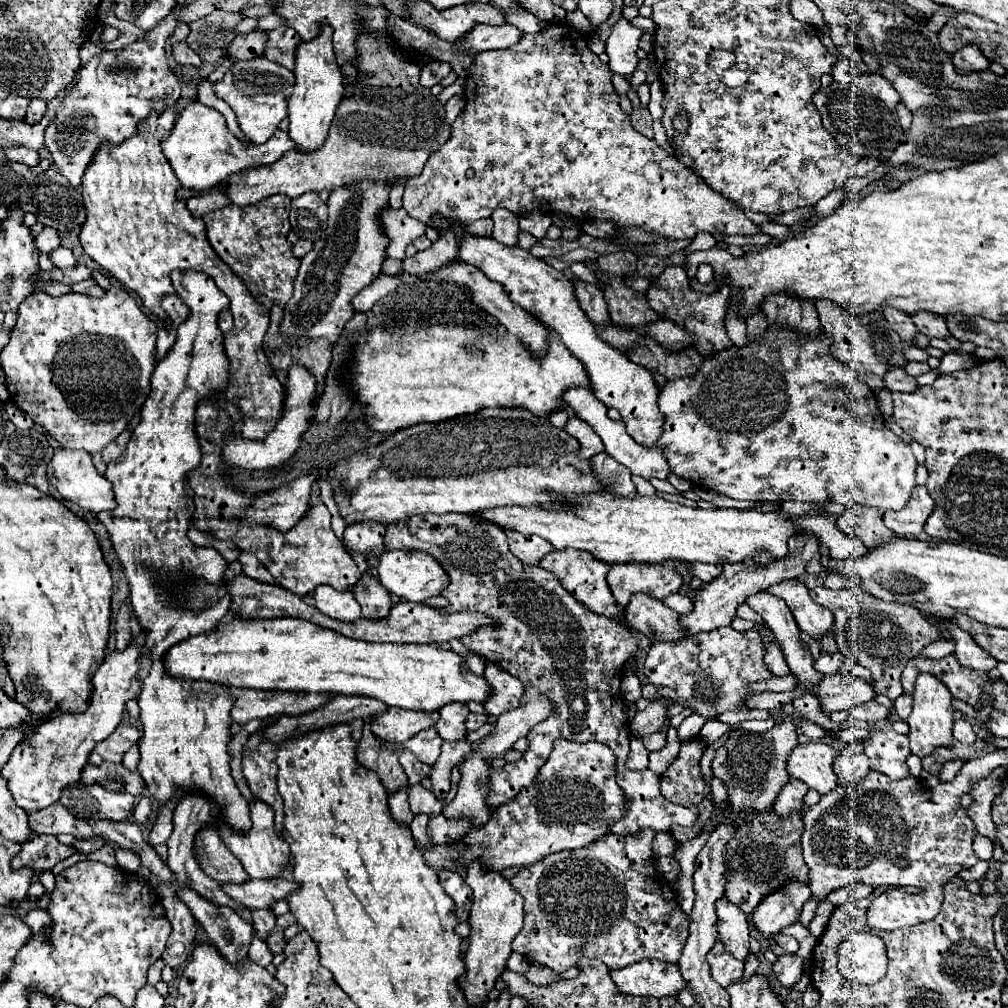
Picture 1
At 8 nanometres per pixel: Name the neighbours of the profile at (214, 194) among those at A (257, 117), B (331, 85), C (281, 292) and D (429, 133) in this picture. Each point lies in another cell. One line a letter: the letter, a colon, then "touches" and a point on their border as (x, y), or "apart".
A: apart
B: apart
C: touches (215, 210)
D: touches (227, 191)

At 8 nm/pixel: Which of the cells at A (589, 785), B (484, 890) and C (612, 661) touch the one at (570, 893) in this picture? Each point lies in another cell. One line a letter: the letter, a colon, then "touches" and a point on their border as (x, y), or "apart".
A: touches (566, 850)
B: touches (523, 912)
C: touches (634, 832)

